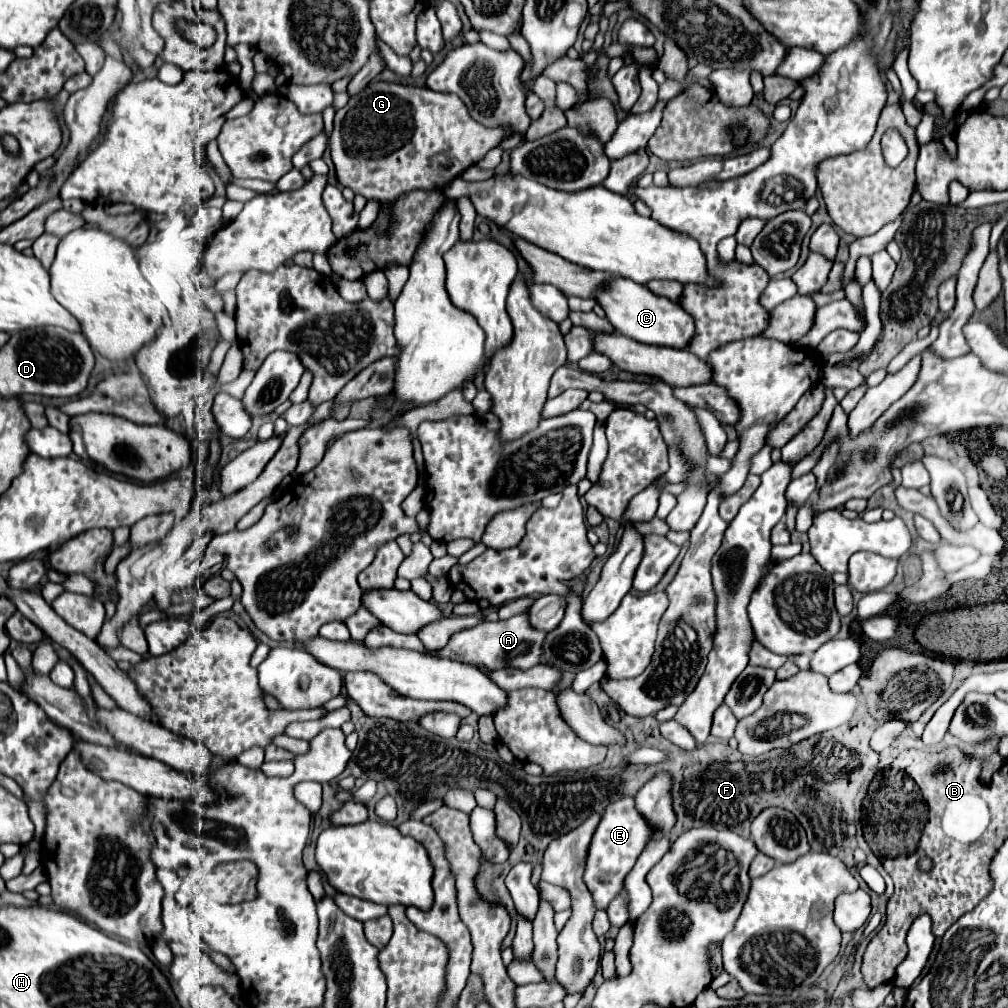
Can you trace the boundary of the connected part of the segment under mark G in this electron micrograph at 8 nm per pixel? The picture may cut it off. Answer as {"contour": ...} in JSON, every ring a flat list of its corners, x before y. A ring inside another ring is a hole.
{"contour":[[371,82,337,110,329,148,337,182,367,200,377,200,381,206,379,218,375,220,377,234,389,234,395,222,391,206,401,194,411,190,443,190,505,136,509,132,503,128,485,128,475,122,455,94]]}

